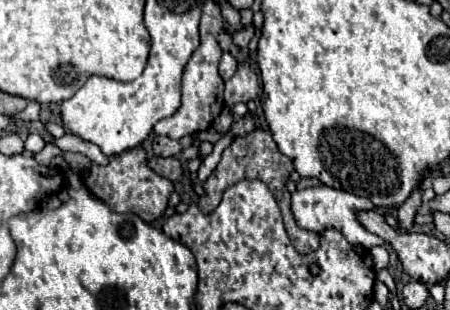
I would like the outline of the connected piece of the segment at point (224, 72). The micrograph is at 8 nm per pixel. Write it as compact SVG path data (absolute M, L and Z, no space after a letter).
M223 52L220 63L219 72L224 81L229 80L236 72L237 62L229 52Z

